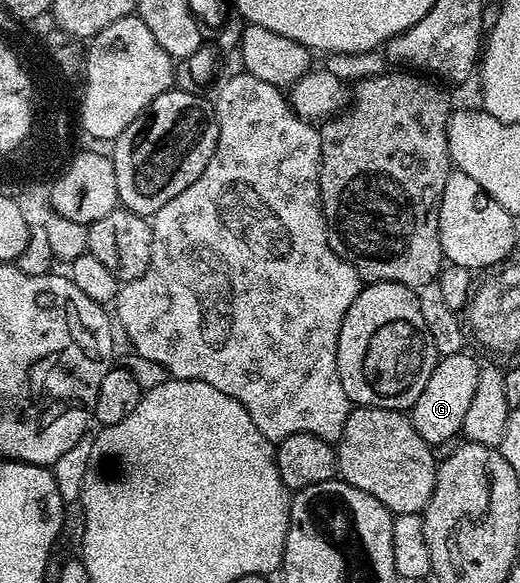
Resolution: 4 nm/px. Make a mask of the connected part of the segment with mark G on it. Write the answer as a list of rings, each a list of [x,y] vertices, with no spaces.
[[[470,352],[445,356],[436,361],[429,380],[425,380],[425,388],[421,388],[421,396],[417,396],[417,400],[411,405],[409,411],[413,428],[417,428],[417,436],[421,436],[421,440],[425,440],[433,448],[439,448],[442,442],[449,441],[454,434],[458,435],[462,431],[465,412],[469,408],[469,403],[473,401],[473,392],[477,392],[480,369],[480,363],[475,363],[475,358]]]

